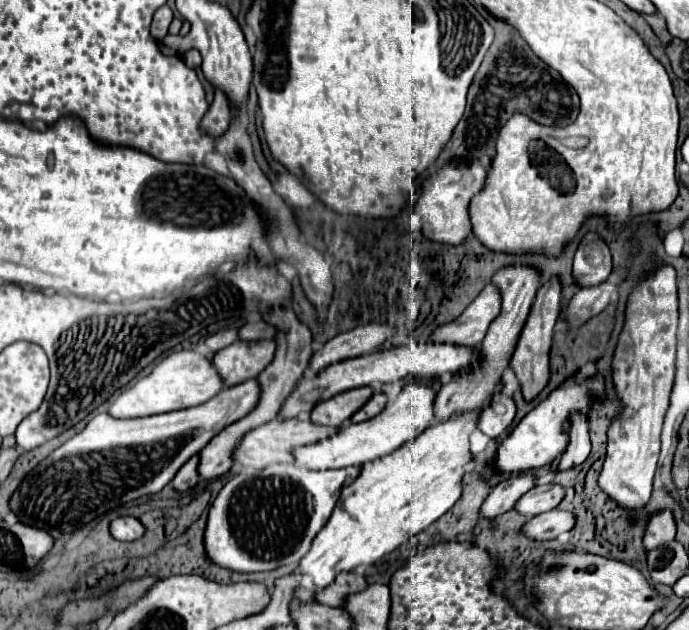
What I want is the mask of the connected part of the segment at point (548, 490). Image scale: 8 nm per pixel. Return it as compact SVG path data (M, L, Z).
M553 483L553 485L537 485L535 489L527 491L515 505L515 509L525 515L533 517L551 509L557 509L561 503L561 497L565 497L565 487Z

